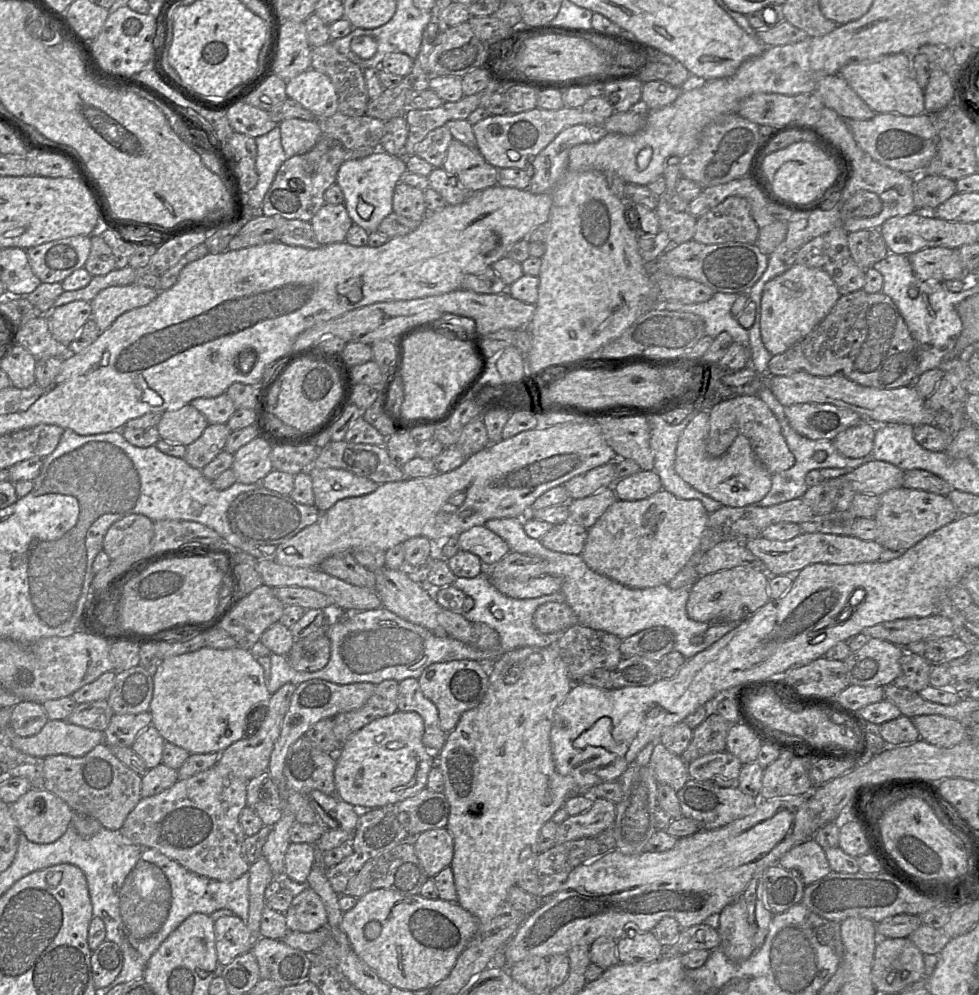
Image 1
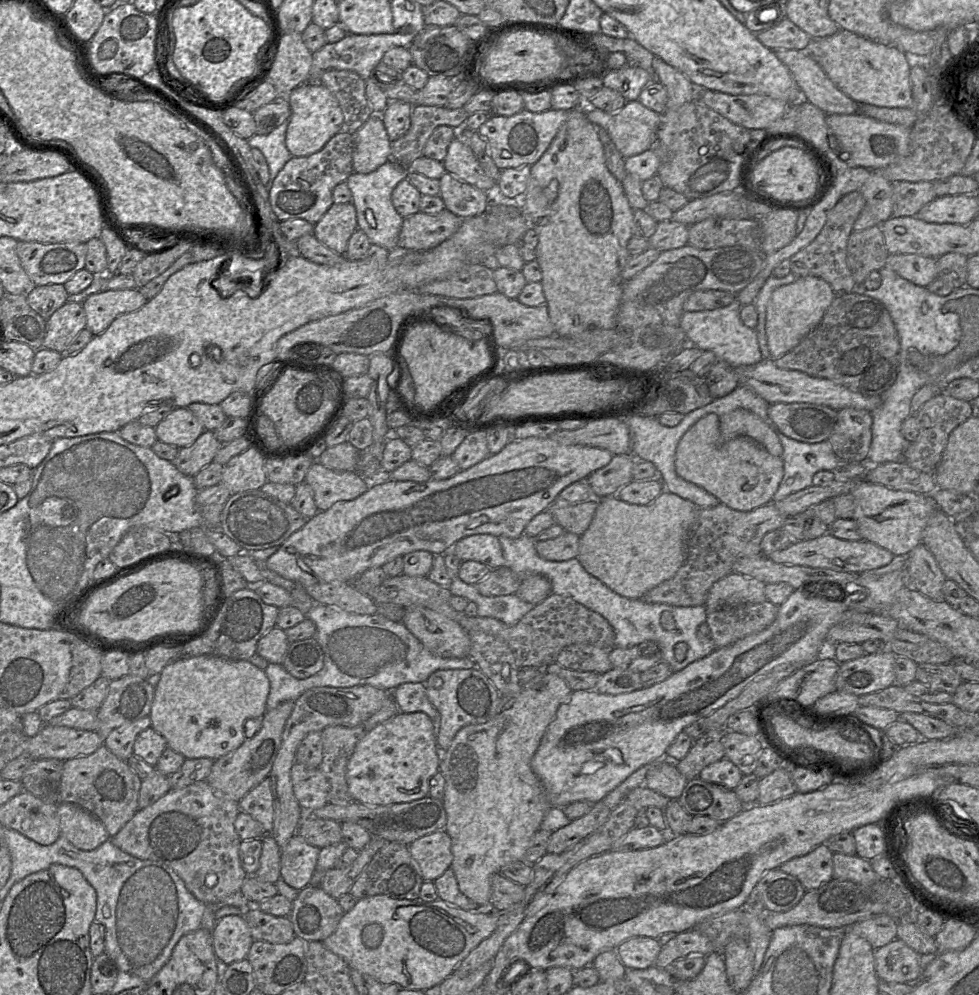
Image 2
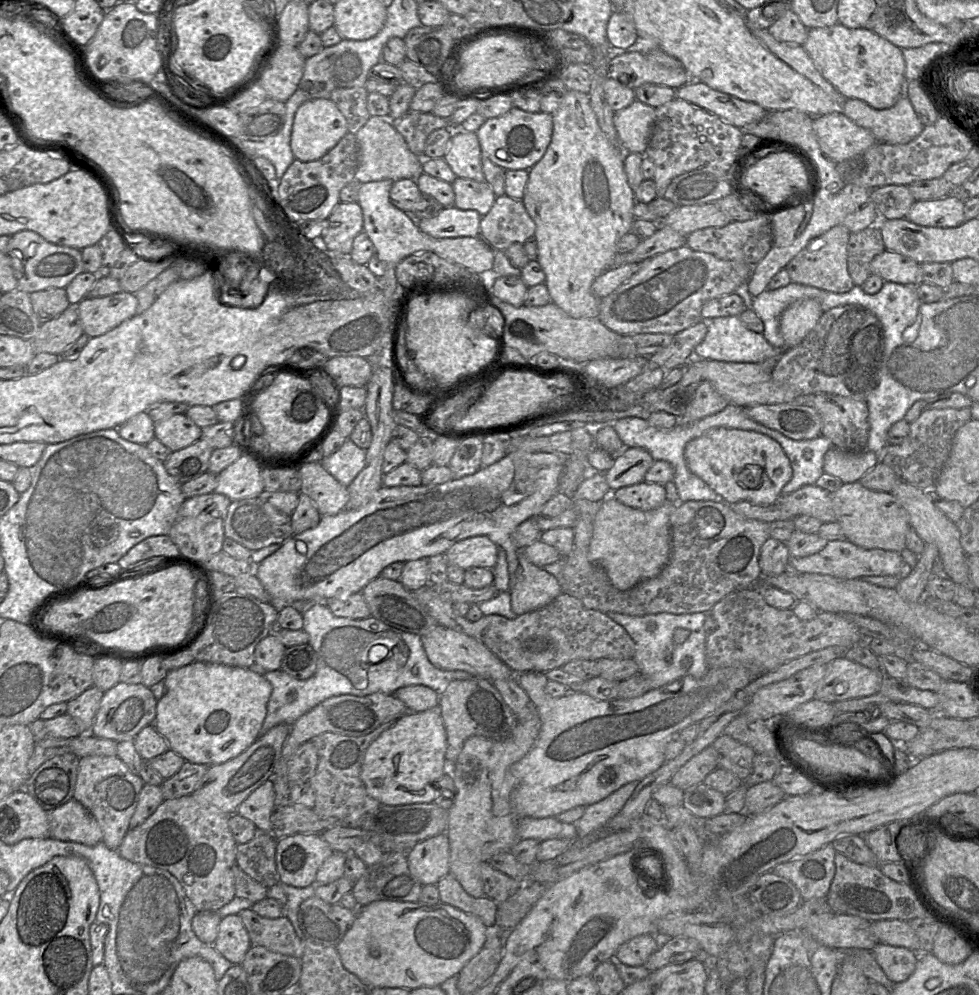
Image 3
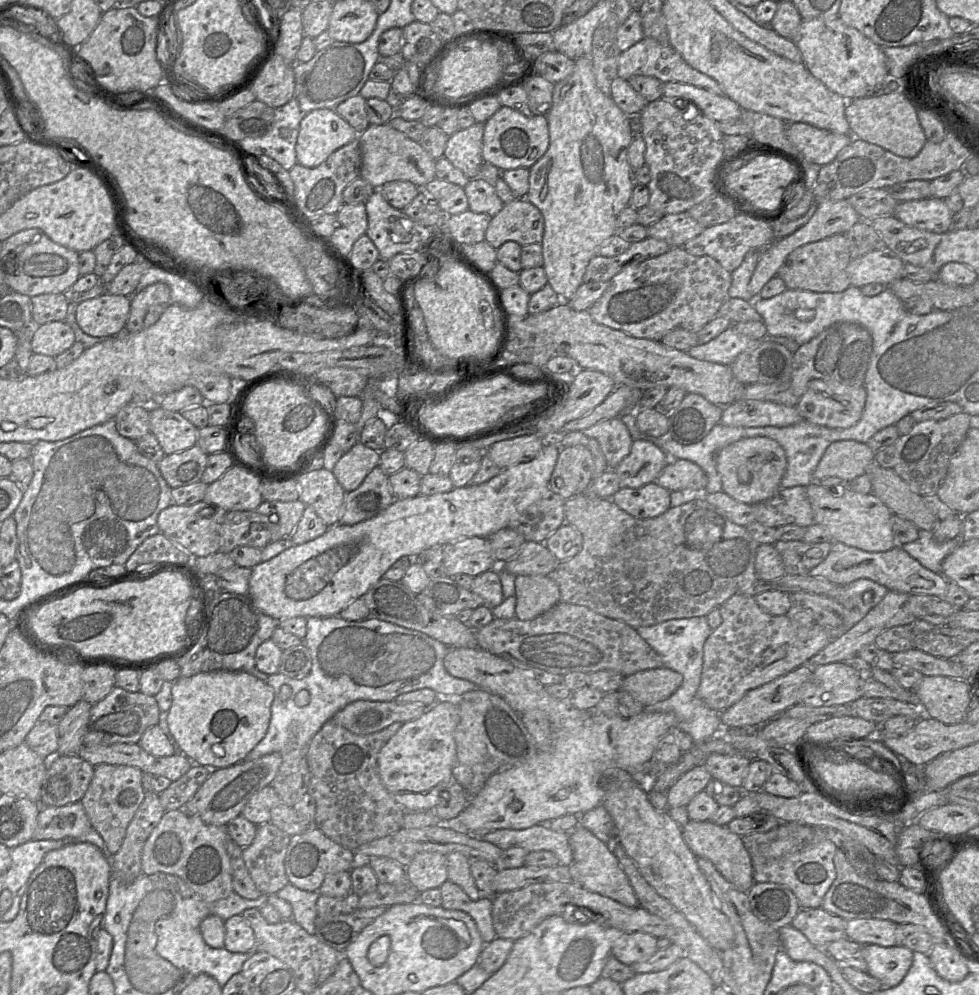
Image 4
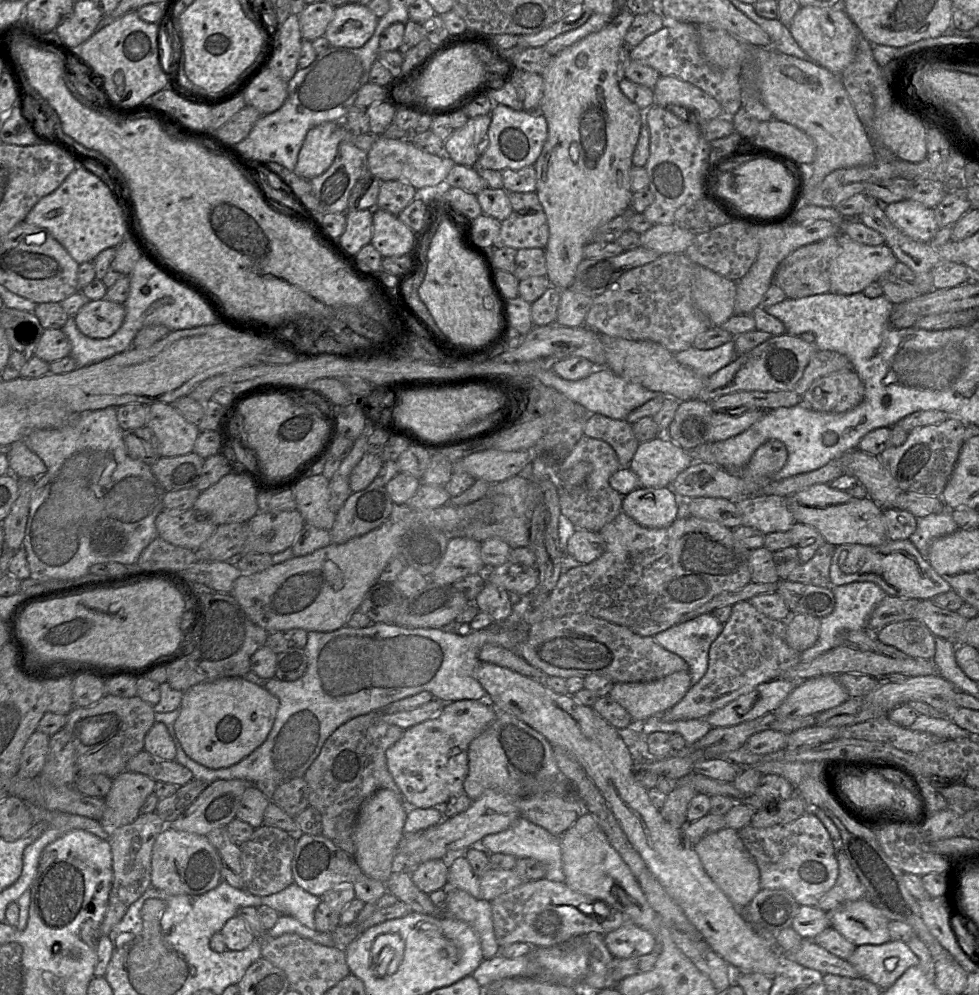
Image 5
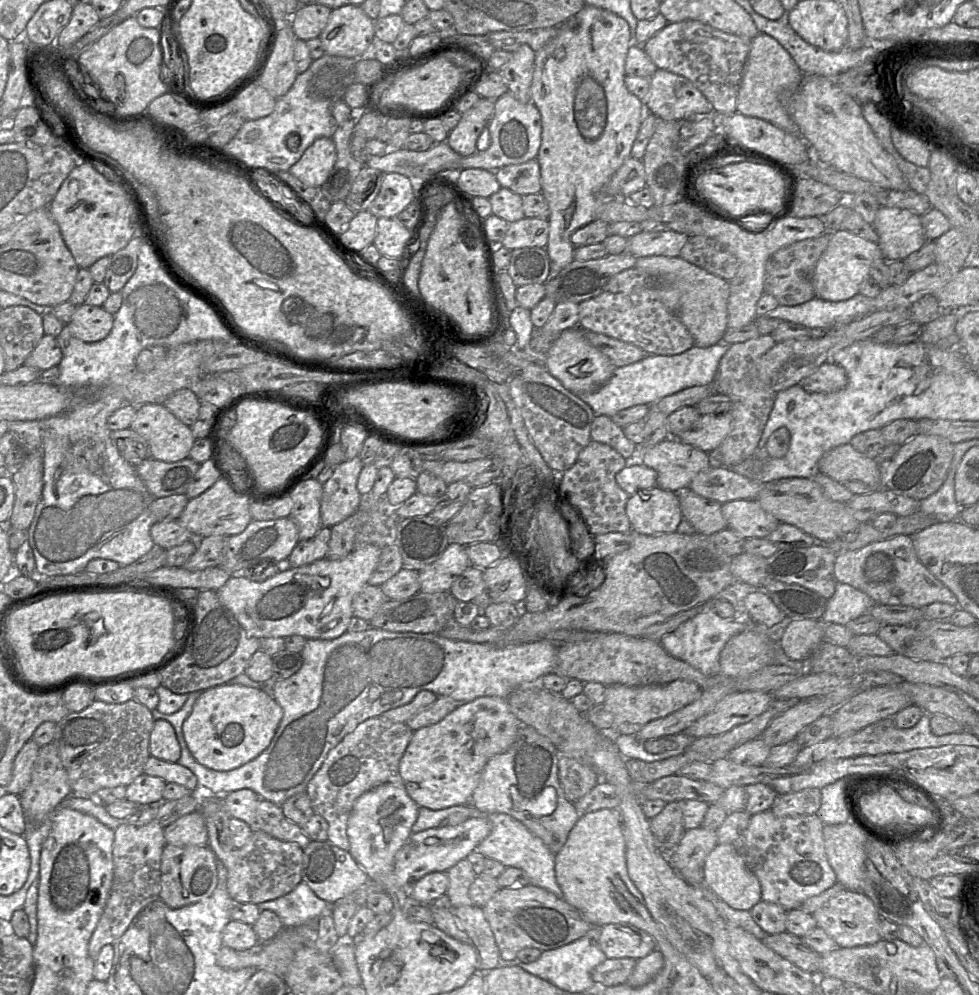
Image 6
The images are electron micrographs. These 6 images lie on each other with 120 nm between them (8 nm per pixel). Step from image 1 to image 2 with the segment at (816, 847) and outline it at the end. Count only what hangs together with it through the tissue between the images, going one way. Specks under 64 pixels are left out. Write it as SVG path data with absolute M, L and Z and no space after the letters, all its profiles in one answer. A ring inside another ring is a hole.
M821 844L809 853L792 858L779 869L796 877L806 891L819 888L833 878L833 852Z

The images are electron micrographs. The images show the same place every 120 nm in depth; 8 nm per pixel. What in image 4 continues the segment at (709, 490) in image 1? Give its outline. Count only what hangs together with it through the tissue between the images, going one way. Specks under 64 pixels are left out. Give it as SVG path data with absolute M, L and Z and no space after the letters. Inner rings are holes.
M757 436L740 439L722 448L717 453L716 465L722 481L722 491L737 501L754 505L773 497L780 490L787 458L777 441Z

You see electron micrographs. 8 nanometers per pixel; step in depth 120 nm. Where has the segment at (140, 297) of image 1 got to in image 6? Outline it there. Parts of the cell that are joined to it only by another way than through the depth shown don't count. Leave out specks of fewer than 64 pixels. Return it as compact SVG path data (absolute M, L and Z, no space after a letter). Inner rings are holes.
M81 304L76 307L69 323L71 334L83 342L97 342L111 331L114 315L102 306Z

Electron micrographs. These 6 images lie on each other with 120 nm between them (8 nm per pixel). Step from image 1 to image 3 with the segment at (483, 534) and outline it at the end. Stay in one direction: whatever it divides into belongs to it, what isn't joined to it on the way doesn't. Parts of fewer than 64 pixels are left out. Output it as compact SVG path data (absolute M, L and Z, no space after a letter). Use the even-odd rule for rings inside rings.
M473 536L456 542L444 554L448 564L463 570L474 567L494 569L499 547L487 536Z

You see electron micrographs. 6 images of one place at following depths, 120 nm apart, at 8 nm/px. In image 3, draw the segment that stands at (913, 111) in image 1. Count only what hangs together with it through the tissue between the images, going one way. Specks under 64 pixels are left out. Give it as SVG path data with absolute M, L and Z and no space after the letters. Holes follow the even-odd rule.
M841 23L812 28L802 45L822 76L845 99L860 99L875 109L892 107L899 99L905 81L906 64L902 49L863 28L848 28Z

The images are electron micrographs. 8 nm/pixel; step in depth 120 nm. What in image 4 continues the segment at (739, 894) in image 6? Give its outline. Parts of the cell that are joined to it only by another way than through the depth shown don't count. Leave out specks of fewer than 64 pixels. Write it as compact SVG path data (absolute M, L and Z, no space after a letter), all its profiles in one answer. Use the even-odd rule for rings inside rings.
M689 820L682 827L682 836L698 858L704 858L713 863L719 873L737 889L748 892L754 884L753 866L750 855L745 848L742 836L731 832L726 826L716 825L710 821Z

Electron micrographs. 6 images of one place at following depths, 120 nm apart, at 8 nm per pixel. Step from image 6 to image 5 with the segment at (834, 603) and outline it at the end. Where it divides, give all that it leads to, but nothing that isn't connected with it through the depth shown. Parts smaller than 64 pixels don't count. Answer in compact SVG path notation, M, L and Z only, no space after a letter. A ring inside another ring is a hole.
M852 582L832 587L835 597L835 607L832 613L820 619L820 631L816 643L801 653L801 663L814 660L839 645L839 634L842 631L858 631L866 627L873 609L888 596L873 582Z

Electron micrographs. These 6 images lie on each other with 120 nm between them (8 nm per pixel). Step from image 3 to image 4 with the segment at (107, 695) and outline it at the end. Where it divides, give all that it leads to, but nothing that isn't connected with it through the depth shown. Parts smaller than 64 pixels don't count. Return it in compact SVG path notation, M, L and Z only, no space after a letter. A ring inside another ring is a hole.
M115 686L105 698L92 705L83 745L138 744L147 728L158 725L159 715L160 709L155 697L140 691L128 692Z

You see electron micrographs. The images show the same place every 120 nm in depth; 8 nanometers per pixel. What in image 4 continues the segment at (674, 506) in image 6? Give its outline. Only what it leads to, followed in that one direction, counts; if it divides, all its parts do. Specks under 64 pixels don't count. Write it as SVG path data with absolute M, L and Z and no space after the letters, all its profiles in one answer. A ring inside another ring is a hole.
M656 482L639 488L621 487L611 499L619 508L638 519L657 517L671 507L670 491Z

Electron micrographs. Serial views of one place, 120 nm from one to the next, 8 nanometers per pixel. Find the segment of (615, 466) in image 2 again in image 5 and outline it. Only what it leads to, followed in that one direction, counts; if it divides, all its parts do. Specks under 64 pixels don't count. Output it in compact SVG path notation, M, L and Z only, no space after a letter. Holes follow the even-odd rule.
M665 434L639 443L628 467L637 475L639 487L670 486L695 461L694 456Z

